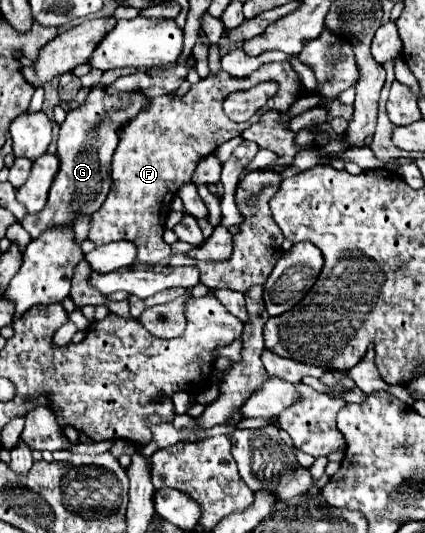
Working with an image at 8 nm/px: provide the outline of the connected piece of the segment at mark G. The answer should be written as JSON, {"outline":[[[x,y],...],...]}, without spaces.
{"outline":[[[97,83],[87,93],[87,99],[77,109],[71,109],[67,113],[65,123],[59,131],[59,143],[57,143],[57,155],[61,159],[61,169],[53,181],[53,187],[49,191],[49,201],[43,207],[43,211],[35,215],[25,215],[21,219],[23,229],[31,233],[31,237],[39,237],[45,229],[55,225],[73,225],[73,221],[79,215],[91,215],[95,213],[109,189],[111,189],[111,159],[117,149],[119,137],[119,125],[125,125],[135,113],[143,111],[149,97],[143,97],[143,93],[107,93],[107,85]]]}

